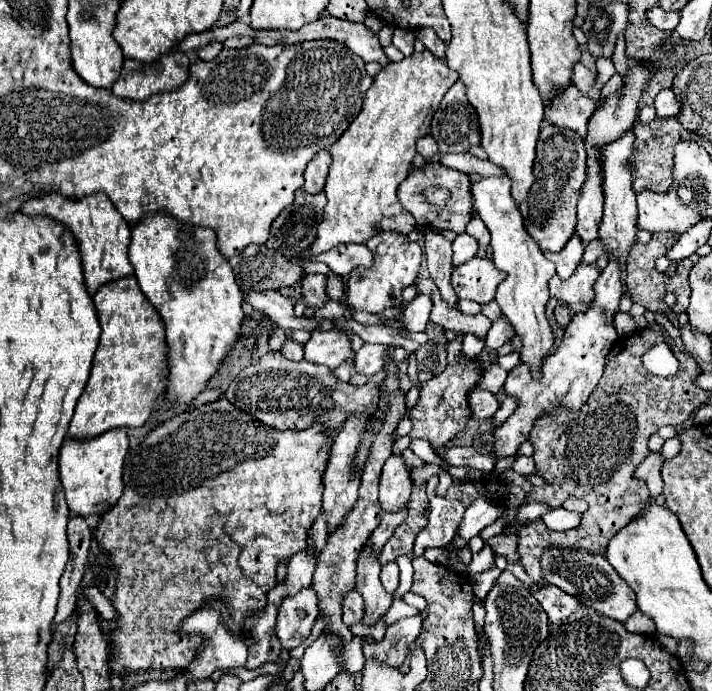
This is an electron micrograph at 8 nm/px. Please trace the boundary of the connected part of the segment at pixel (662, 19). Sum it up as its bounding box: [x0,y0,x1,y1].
[648,7,680,31]

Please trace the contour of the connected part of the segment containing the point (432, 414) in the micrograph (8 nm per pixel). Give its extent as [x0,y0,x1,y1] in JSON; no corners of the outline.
[410,355,482,451]

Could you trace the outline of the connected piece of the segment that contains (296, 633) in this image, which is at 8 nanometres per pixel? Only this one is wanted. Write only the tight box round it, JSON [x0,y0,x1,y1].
[276,585,320,651]

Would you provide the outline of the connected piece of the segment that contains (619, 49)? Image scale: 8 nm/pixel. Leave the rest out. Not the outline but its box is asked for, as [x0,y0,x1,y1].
[612,39,628,77]

